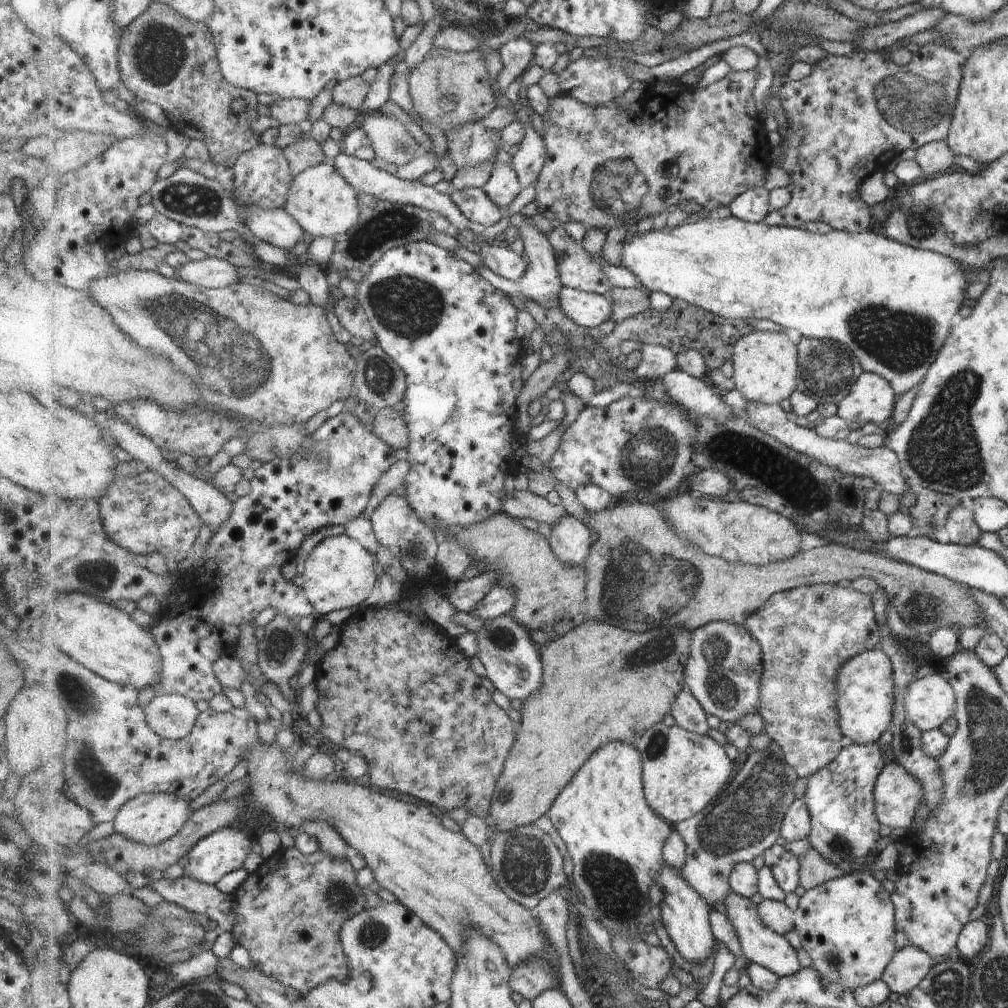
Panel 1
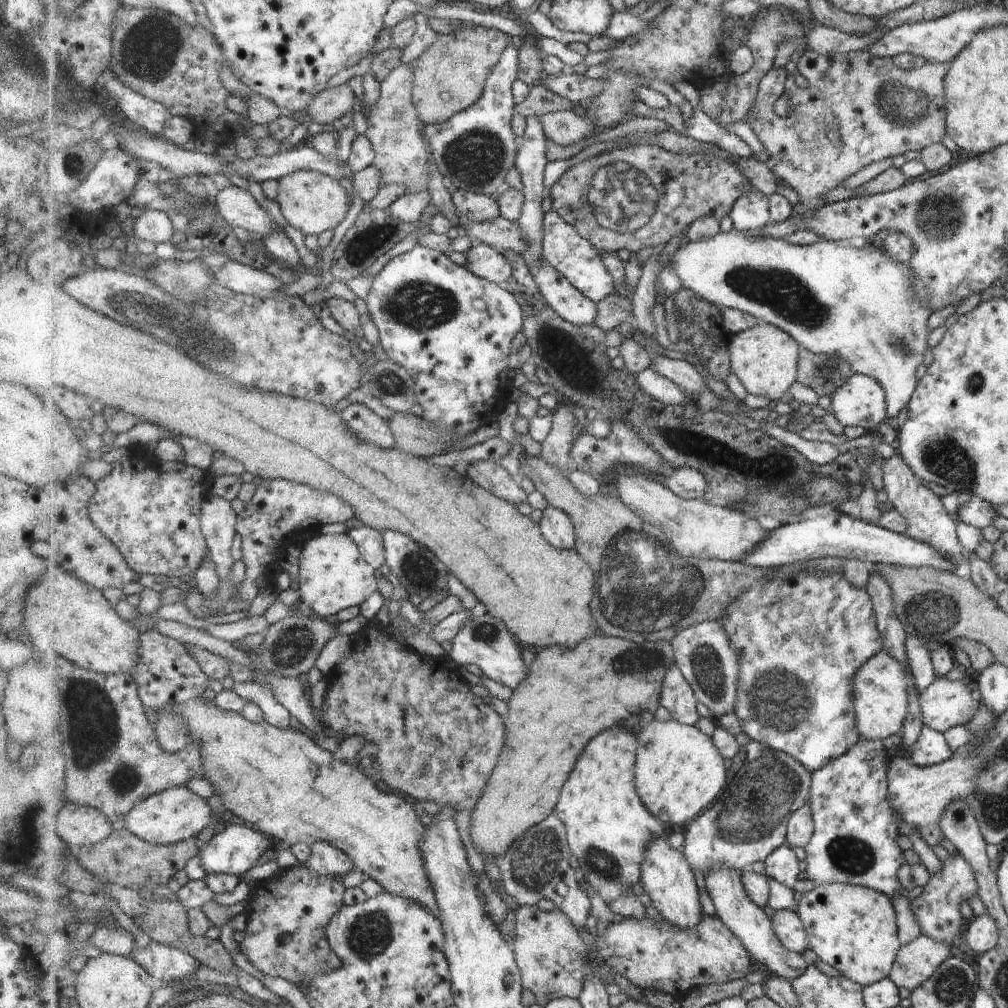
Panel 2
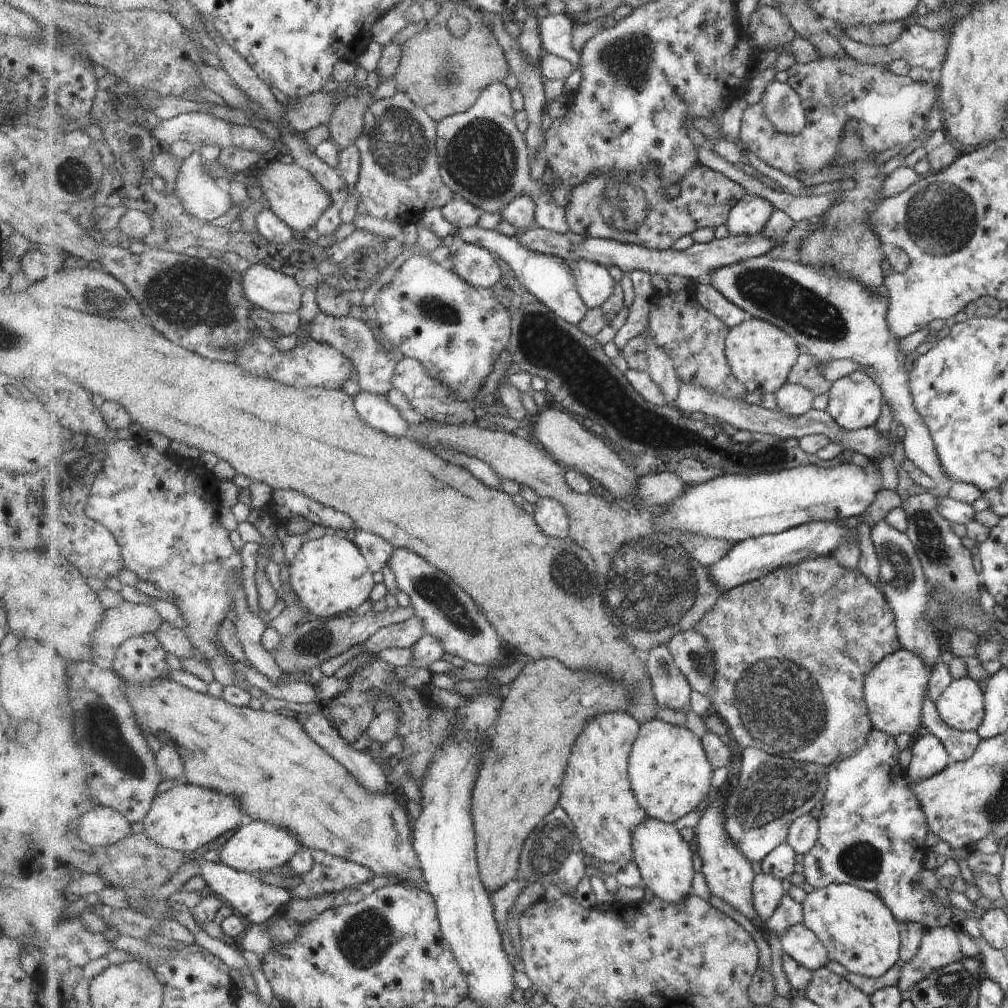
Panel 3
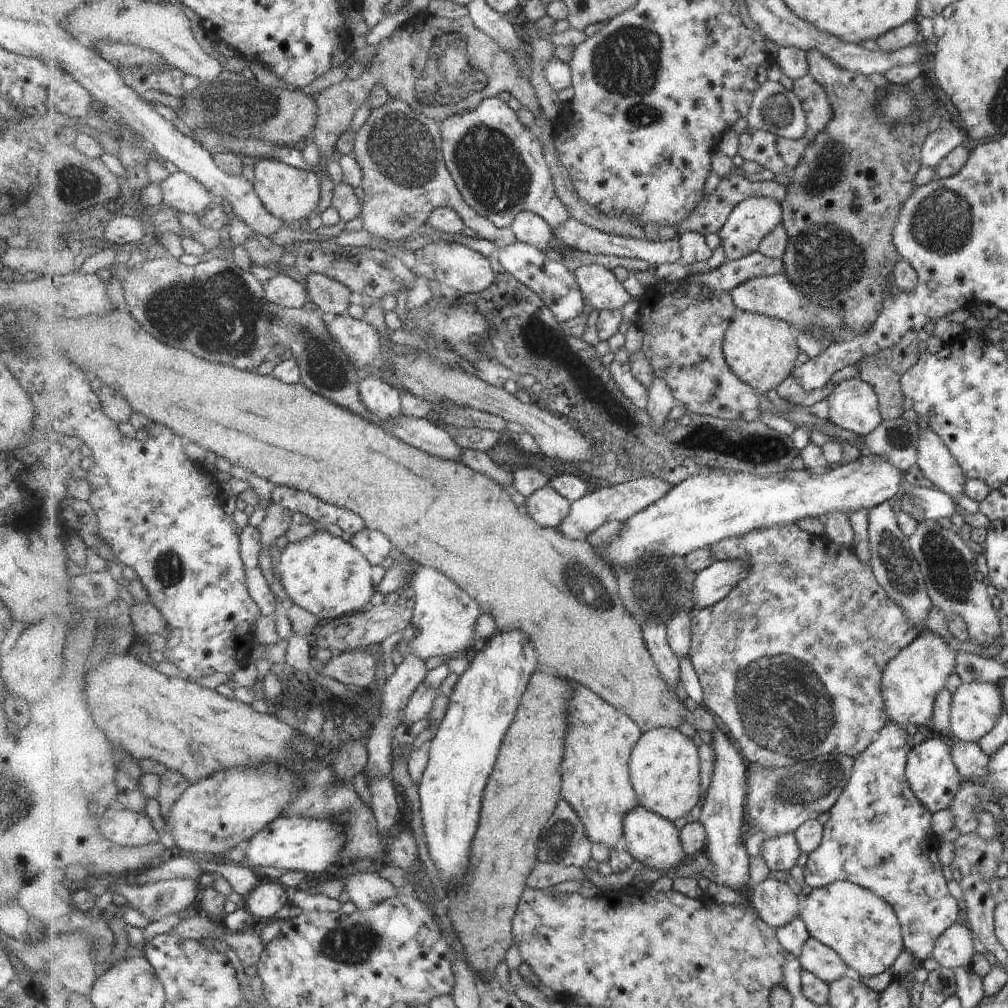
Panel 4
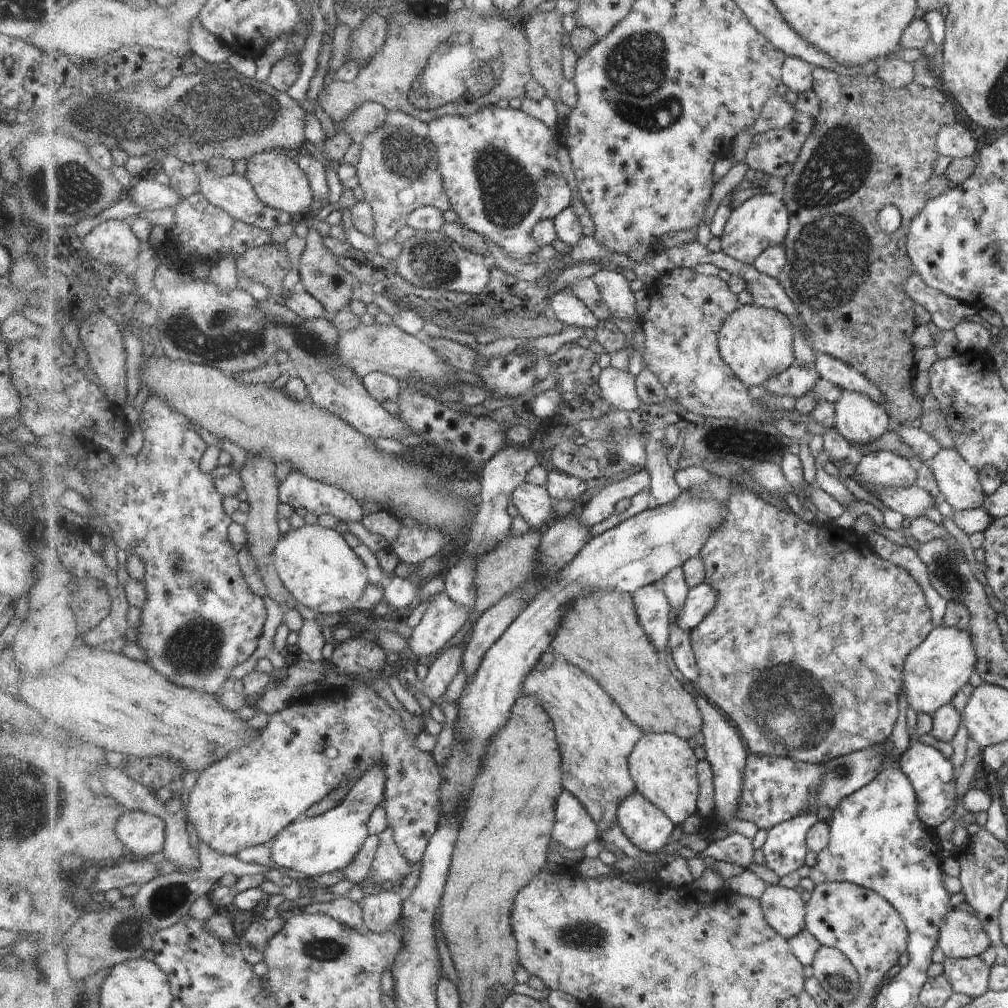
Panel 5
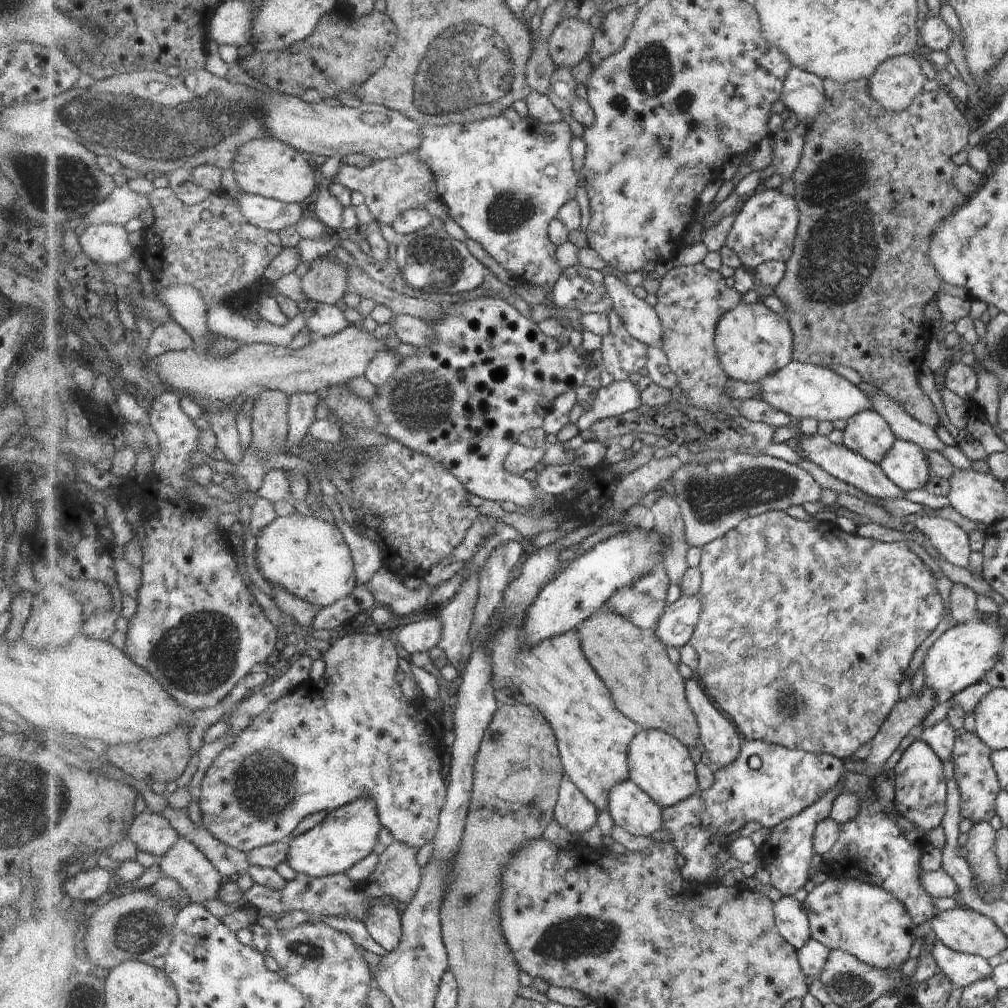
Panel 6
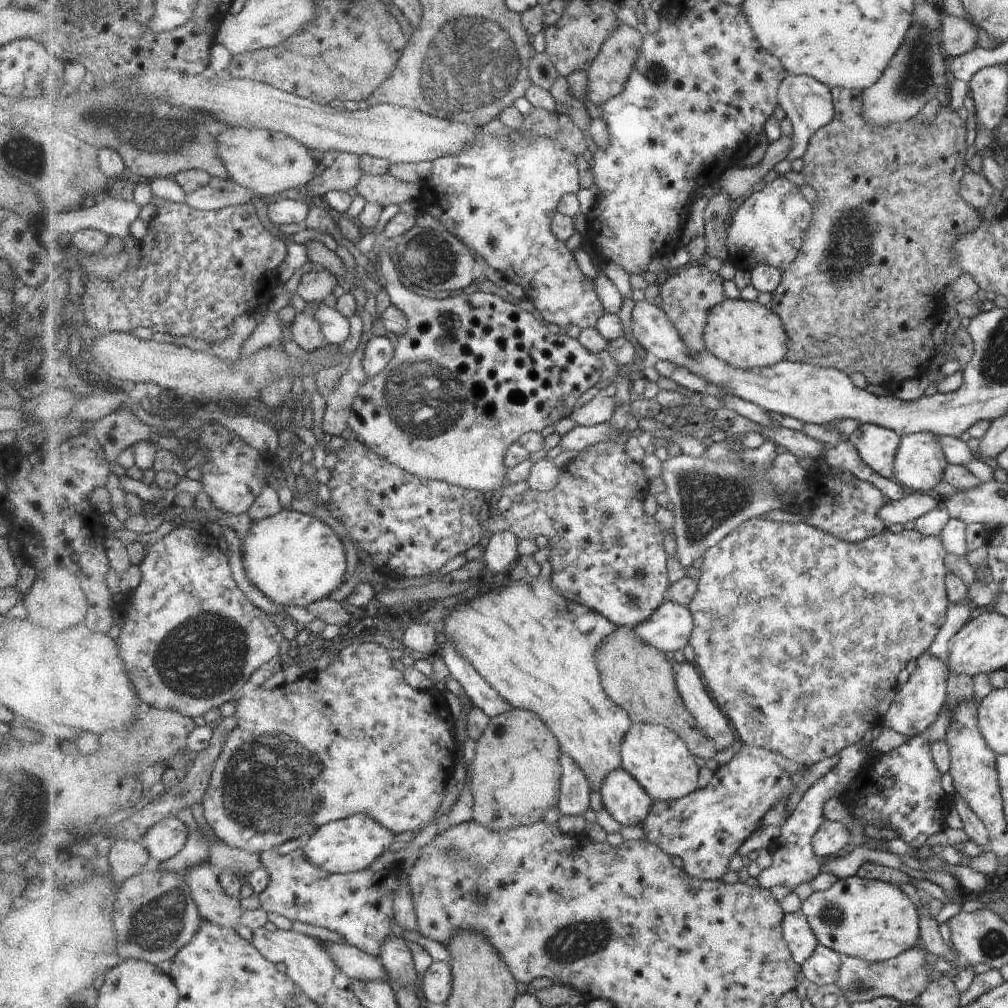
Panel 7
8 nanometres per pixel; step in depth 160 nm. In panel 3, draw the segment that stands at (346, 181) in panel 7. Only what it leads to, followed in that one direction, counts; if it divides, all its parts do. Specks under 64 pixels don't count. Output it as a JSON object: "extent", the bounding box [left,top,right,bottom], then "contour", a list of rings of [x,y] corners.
{"extent":[355,89,457,224],"contour":[[[397,89],[391,98],[374,101],[371,104],[365,116],[363,134],[356,143],[361,150],[362,166],[355,189],[369,216],[381,220],[393,220],[397,224],[417,224],[429,210],[443,209],[457,197],[441,176],[436,127],[437,123],[417,107],[403,90]]]}

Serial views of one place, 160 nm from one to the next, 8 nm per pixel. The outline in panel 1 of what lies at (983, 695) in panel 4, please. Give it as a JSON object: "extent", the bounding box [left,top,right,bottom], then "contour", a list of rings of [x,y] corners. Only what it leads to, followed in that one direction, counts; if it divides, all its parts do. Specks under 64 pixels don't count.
{"extent":[906,673,954,731],"contour":[[[933,673],[906,686],[906,717],[921,731],[939,729],[954,713],[954,694],[943,675]]]}

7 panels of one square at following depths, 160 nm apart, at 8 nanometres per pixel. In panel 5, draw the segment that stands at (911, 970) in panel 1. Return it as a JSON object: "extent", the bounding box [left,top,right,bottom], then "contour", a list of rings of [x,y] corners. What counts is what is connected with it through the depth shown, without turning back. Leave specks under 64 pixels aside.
{"extent":[937,909,991,959],"contour":[[[951,909],[938,926],[937,946],[943,956],[964,959],[979,956],[991,946],[975,915]]]}

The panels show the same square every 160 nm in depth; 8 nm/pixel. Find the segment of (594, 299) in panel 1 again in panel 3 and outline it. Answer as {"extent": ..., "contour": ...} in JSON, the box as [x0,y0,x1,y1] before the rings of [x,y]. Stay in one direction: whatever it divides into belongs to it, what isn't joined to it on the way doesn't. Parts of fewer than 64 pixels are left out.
{"extent":[454,226,589,326],"contour":[[[455,226],[454,228],[457,236],[465,243],[485,248],[489,252],[493,252],[498,258],[505,260],[515,270],[517,279],[527,288],[527,291],[531,292],[542,304],[545,304],[556,316],[574,326],[578,326],[587,318],[589,308],[579,295],[569,263],[563,258],[527,250],[519,242],[517,235],[514,237],[503,236],[495,230],[487,230],[479,226],[470,228]]]}

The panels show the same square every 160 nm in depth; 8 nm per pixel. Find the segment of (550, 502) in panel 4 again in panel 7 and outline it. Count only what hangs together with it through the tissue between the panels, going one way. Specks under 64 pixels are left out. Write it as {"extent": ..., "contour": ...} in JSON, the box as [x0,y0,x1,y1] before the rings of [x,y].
{"extent":[348,250,604,498],"contour":[[[378,250],[378,269],[381,284],[390,297],[391,304],[395,305],[407,318],[407,326],[403,334],[397,335],[398,341],[394,345],[394,355],[391,362],[375,376],[368,376],[357,392],[351,407],[351,416],[348,418],[348,428],[354,431],[354,436],[381,456],[389,459],[389,462],[400,466],[404,471],[417,475],[419,478],[445,481],[452,485],[465,487],[466,489],[480,490],[483,494],[490,494],[494,498],[501,494],[509,494],[508,466],[505,466],[505,455],[508,448],[527,433],[542,433],[547,427],[570,418],[573,412],[573,404],[579,402],[579,398],[597,386],[604,376],[604,362],[600,355],[587,350],[579,339],[574,339],[566,334],[554,333],[544,321],[537,320],[531,313],[521,310],[519,305],[510,304],[504,298],[492,293],[476,291],[469,294],[460,294],[444,299],[431,299],[415,294],[407,290],[401,284],[399,272],[385,251]]]}

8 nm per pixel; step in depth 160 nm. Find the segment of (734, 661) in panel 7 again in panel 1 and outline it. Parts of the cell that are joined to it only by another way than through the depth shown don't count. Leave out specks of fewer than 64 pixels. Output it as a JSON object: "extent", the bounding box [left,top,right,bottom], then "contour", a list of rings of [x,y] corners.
{"extent":[743,581,880,778],"contour":[[[848,581],[838,583],[823,583],[808,587],[797,587],[788,591],[774,594],[760,609],[757,609],[747,622],[743,624],[747,630],[757,639],[762,646],[762,683],[760,690],[760,703],[758,713],[764,718],[764,734],[784,750],[786,761],[794,768],[801,778],[809,778],[816,772],[828,767],[836,760],[837,754],[843,748],[845,736],[841,734],[839,727],[839,715],[837,714],[837,669],[845,664],[850,658],[857,656],[860,652],[876,648],[880,642],[879,630],[875,614],[872,610],[872,599],[868,595],[861,594],[860,591],[853,590]]]}

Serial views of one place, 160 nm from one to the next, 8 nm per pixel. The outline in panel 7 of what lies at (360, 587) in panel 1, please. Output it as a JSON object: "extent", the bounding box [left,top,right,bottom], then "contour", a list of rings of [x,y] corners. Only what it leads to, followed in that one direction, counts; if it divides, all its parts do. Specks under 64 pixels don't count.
{"extent":[240,508,347,609],"contour":[[[284,508],[275,516],[252,521],[240,549],[242,568],[248,582],[281,607],[292,605],[307,609],[314,602],[326,599],[331,592],[335,592],[342,586],[343,576],[347,572],[347,553],[344,541],[333,530],[333,527],[313,515],[291,509]]]}

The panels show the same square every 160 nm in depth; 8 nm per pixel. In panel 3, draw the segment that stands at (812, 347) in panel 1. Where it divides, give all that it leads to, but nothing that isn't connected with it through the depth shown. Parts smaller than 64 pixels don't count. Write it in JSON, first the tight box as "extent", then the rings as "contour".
{"extent":[788,354,834,396],"contour":[[[800,354],[797,364],[789,375],[788,382],[794,385],[803,385],[813,392],[815,396],[828,394],[834,387],[834,382],[827,380],[818,371],[819,360],[811,358],[811,354]]]}

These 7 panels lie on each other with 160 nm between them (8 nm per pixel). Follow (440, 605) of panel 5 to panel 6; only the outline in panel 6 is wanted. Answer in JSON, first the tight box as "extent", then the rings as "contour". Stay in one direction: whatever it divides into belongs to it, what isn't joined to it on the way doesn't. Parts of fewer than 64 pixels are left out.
{"extent":[391,614,444,654],"contour":[[[437,614],[434,620],[421,620],[403,625],[391,635],[407,652],[419,654],[419,652],[425,652],[438,646],[443,632],[444,624]]]}

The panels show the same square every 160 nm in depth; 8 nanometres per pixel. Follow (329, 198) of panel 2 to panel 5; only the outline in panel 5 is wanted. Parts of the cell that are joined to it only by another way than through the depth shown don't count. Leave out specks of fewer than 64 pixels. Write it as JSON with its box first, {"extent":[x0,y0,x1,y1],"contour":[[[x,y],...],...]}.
{"extent":[245,151,314,219],"contour":[[[265,151],[254,154],[246,163],[245,176],[252,182],[259,198],[269,206],[288,212],[294,219],[308,215],[314,192],[308,174],[292,156],[282,151]]]}

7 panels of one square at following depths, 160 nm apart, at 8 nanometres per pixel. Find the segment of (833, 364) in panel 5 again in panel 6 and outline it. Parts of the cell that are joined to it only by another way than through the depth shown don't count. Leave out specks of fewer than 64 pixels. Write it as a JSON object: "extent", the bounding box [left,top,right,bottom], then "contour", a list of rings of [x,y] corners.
{"extent":[868,394,945,453],"contour":[[[885,394],[868,397],[872,400],[872,410],[885,419],[896,439],[915,443],[924,450],[935,451],[937,453],[942,448],[945,448],[943,442],[937,437],[935,428],[921,424],[914,418],[911,418],[910,414],[907,414]]]}

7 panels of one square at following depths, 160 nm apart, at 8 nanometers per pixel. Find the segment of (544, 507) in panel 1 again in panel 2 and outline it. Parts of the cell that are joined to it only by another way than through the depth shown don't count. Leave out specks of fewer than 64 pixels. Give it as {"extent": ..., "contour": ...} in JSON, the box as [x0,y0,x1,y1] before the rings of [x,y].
{"extent":[466,460,529,507],"contour":[[[472,460],[466,465],[466,470],[471,481],[516,507],[521,502],[527,502],[529,494],[522,489],[519,478],[509,474],[499,463]]]}

